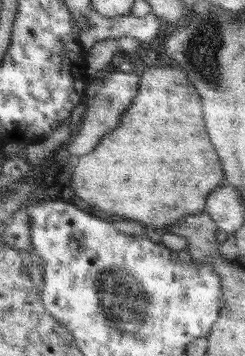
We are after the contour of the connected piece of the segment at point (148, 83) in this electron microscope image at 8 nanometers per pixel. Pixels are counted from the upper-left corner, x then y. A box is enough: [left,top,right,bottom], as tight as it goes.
[72,65,222,228]

